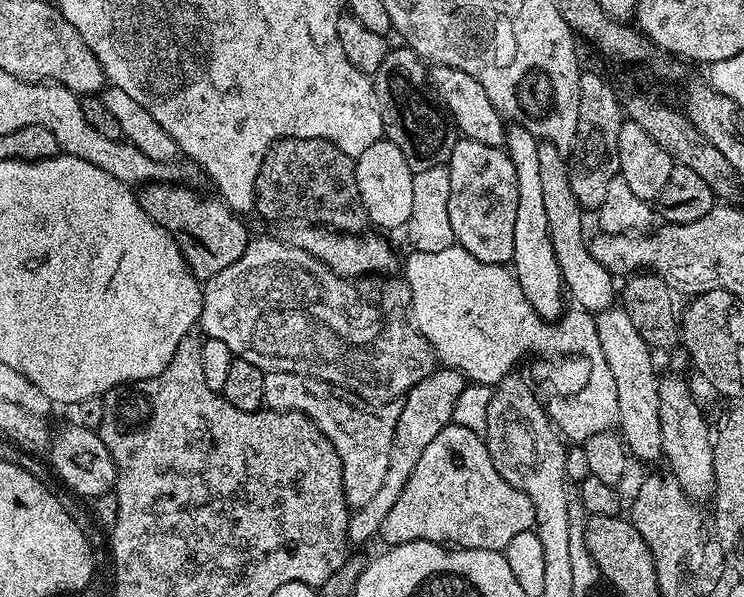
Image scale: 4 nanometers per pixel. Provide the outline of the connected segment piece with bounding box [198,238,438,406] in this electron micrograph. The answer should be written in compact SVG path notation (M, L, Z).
M249 239L246 250L238 262L233 262L231 266L226 266L222 274L214 274L203 285L202 291L202 310L198 321L198 328L207 338L218 338L218 342L226 342L230 346L233 357L237 360L245 360L254 366L258 366L265 373L272 371L296 372L298 375L313 377L319 381L327 382L331 387L337 390L343 390L352 396L359 398L364 404L376 406L376 404L388 404L391 400L399 401L405 392L411 390L418 382L422 382L430 373L435 372L438 367L436 353L432 351L431 346L418 334L418 330L413 326L411 319L406 315L406 306L411 305L410 290L403 279L397 278L389 284L384 284L380 288L380 297L377 300L371 300L368 296L363 296L355 288L353 281L347 276L334 274L318 258L306 254L306 250L295 248L290 242L284 244L280 240L256 240Z

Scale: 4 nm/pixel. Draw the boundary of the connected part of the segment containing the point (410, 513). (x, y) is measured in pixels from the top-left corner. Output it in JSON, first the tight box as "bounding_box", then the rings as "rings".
{"bounding_box":[378,423,535,552],"rings":[[[451,423],[422,450],[414,474],[402,486],[402,494],[398,494],[398,502],[394,502],[382,521],[378,536],[388,546],[425,540],[431,544],[503,552],[517,534],[533,531],[535,523],[530,498],[522,490],[514,490],[494,470],[483,435]]]}

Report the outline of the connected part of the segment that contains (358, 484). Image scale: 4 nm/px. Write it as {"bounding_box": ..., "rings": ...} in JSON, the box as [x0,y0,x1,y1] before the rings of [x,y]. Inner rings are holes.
{"bounding_box":[323,411,396,510],"rings":[[[372,411],[369,416],[334,420],[338,424],[326,426],[323,433],[335,448],[342,466],[342,482],[344,483],[344,497],[349,509],[355,510],[366,506],[374,494],[378,494],[378,486],[382,486],[382,478],[386,478],[386,466],[390,464],[390,446],[392,445],[392,431],[396,428],[395,415],[381,417]]]}

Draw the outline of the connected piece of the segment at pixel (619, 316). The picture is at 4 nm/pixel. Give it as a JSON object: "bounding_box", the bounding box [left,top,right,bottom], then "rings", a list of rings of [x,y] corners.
{"bounding_box":[596,306,663,460],"rings":[[[613,306],[596,316],[598,340],[602,342],[602,354],[606,354],[606,362],[610,366],[610,374],[614,374],[614,386],[618,390],[618,432],[622,437],[629,453],[640,460],[660,460],[663,457],[662,422],[658,414],[658,386],[661,377],[656,376],[656,364],[652,361],[653,349],[638,334],[634,322],[630,322],[630,314],[624,312],[623,307]]]}

